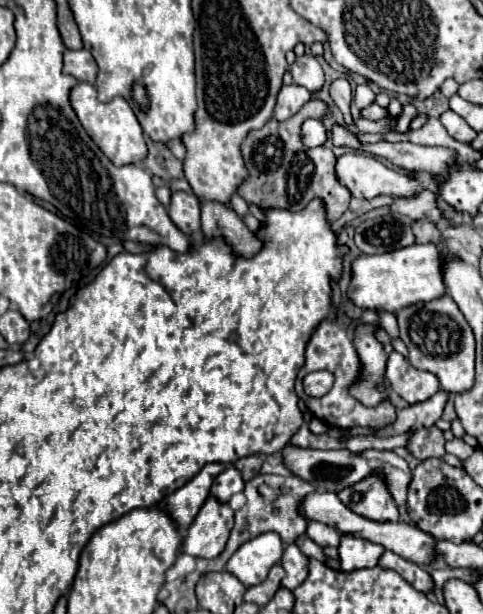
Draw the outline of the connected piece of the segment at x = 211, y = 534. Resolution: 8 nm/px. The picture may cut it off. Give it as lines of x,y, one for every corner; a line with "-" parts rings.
208,497
196,519
188,527
186,537
182,539
180,551
192,557
214,559
222,553
230,529
234,525
234,511
226,503
218,503
214,497

